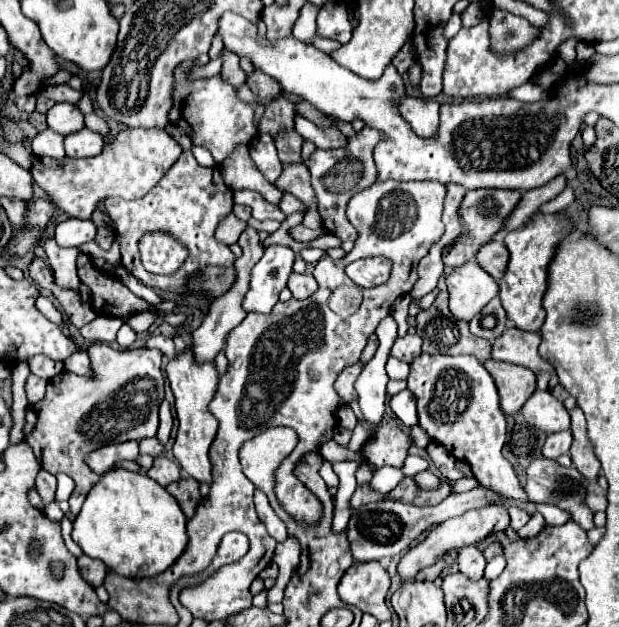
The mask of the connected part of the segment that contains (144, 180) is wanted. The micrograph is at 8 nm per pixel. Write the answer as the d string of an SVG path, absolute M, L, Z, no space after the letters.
M127 128L99 156L93 158L37 158L33 156L31 174L35 184L47 194L47 198L73 218L91 218L95 206L107 198L135 200L145 196L163 174L181 156L181 146L159 128Z

